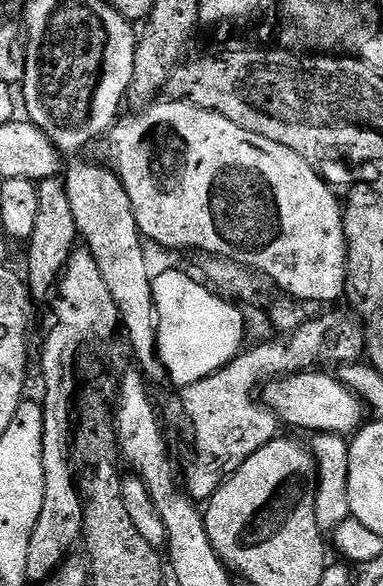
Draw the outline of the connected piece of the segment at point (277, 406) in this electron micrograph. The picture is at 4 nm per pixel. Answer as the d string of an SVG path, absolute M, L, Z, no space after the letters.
M314 368L308 372L299 374L286 374L284 378L274 378L263 386L263 401L267 409L272 410L277 415L278 423L294 426L297 430L309 430L310 435L314 434L339 434L342 436L352 436L361 429L363 417L363 406L356 394L352 390L342 385L338 377L331 378L330 373L322 372Z

